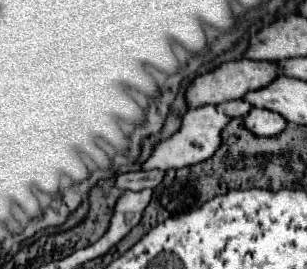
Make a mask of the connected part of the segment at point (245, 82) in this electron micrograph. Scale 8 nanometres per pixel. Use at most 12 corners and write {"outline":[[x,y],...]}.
{"outline":[[234,60],[196,76],[188,108],[238,100],[278,78],[274,62]]}

